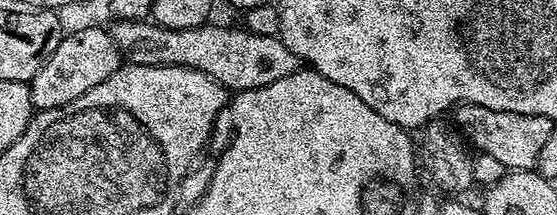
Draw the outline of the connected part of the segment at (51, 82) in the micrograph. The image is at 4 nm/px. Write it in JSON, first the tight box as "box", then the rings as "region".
{"box":[28,27,123,112],"region":[[[105,27],[67,31],[62,37],[60,46],[52,50],[50,57],[40,66],[40,70],[36,70],[34,77],[28,81],[35,109],[47,112],[53,108],[68,106],[68,102],[76,102],[80,94],[88,94],[92,86],[100,86],[104,78],[112,78],[112,74],[116,74],[123,60],[122,53],[118,51],[116,42]]]}

